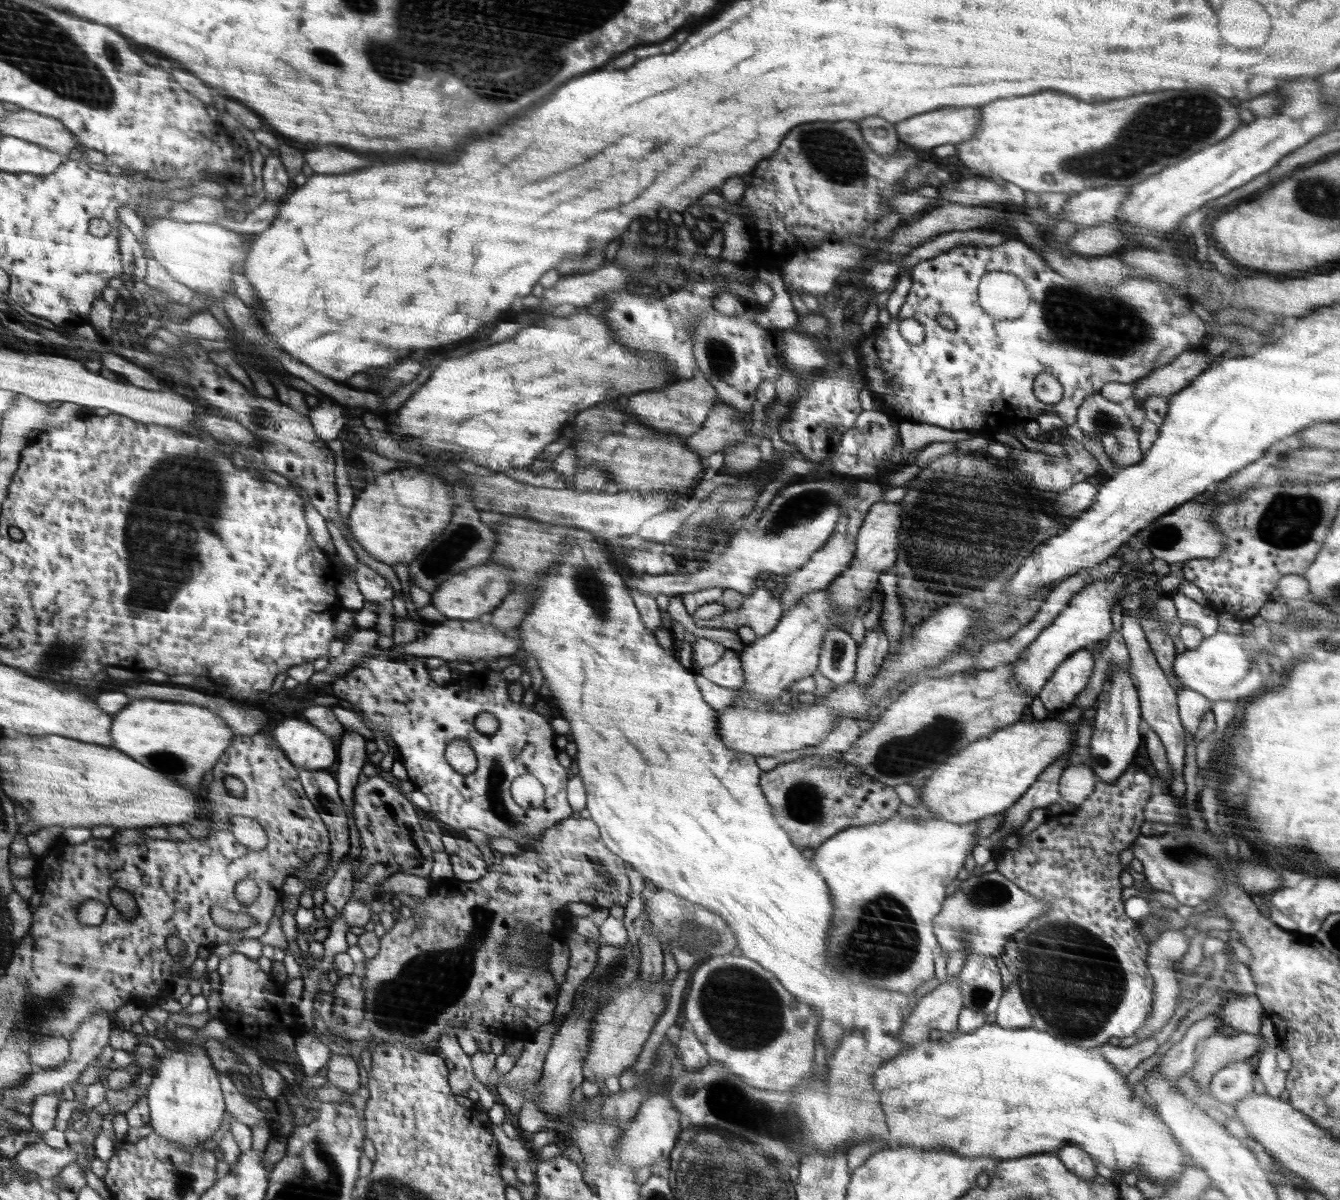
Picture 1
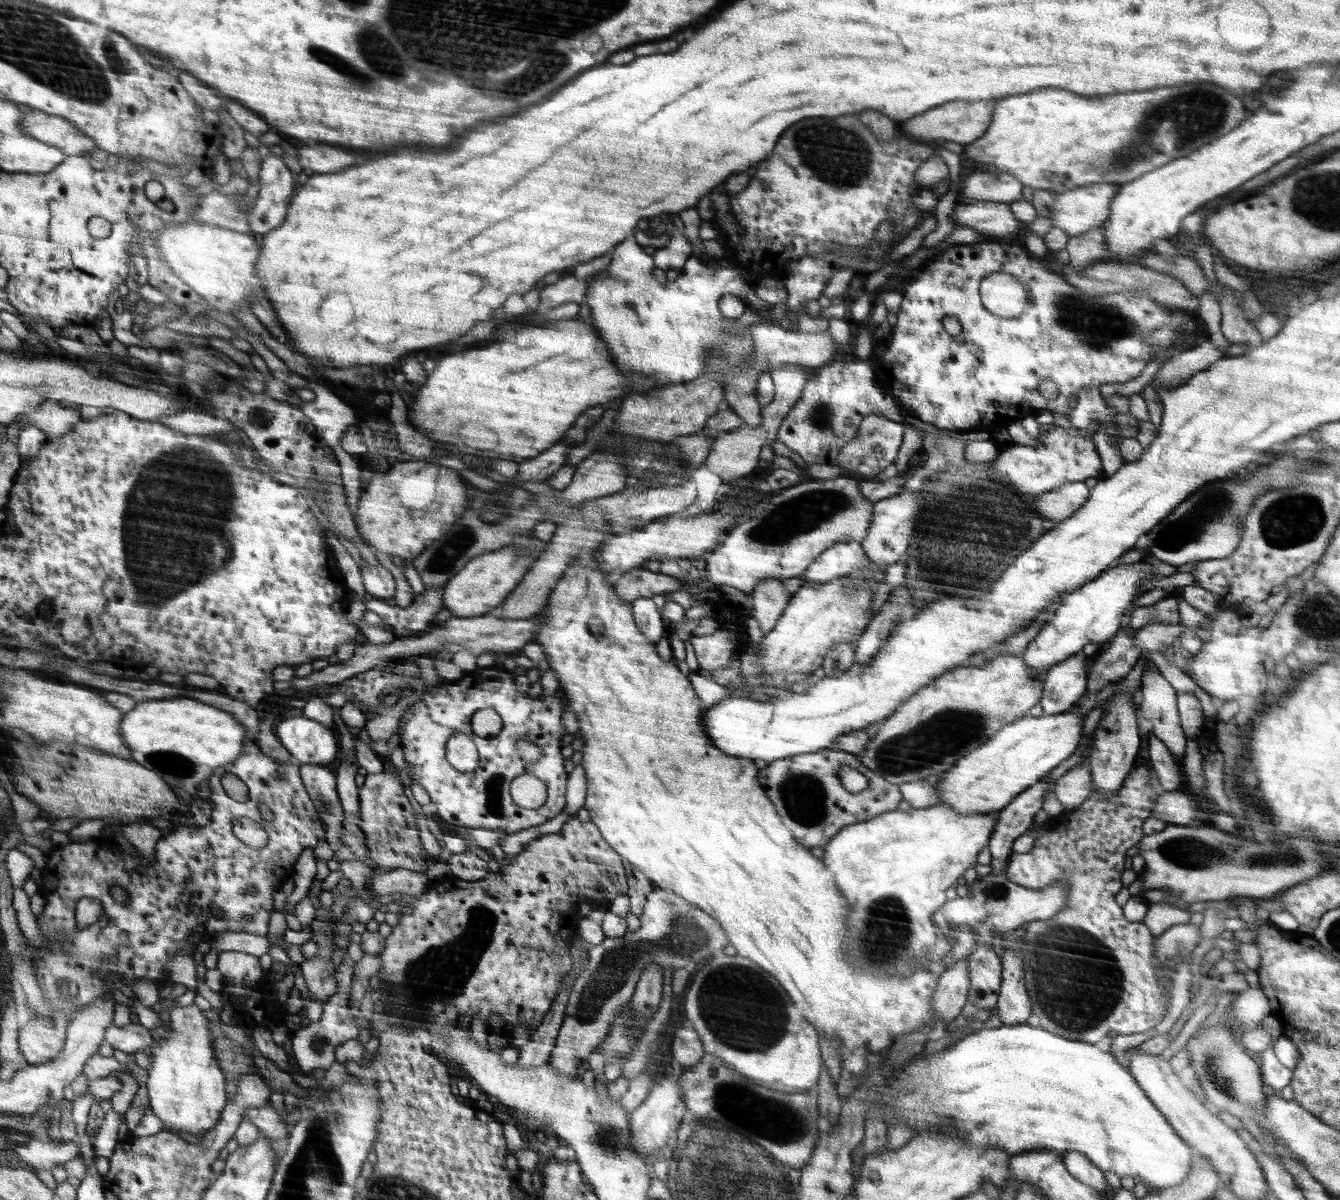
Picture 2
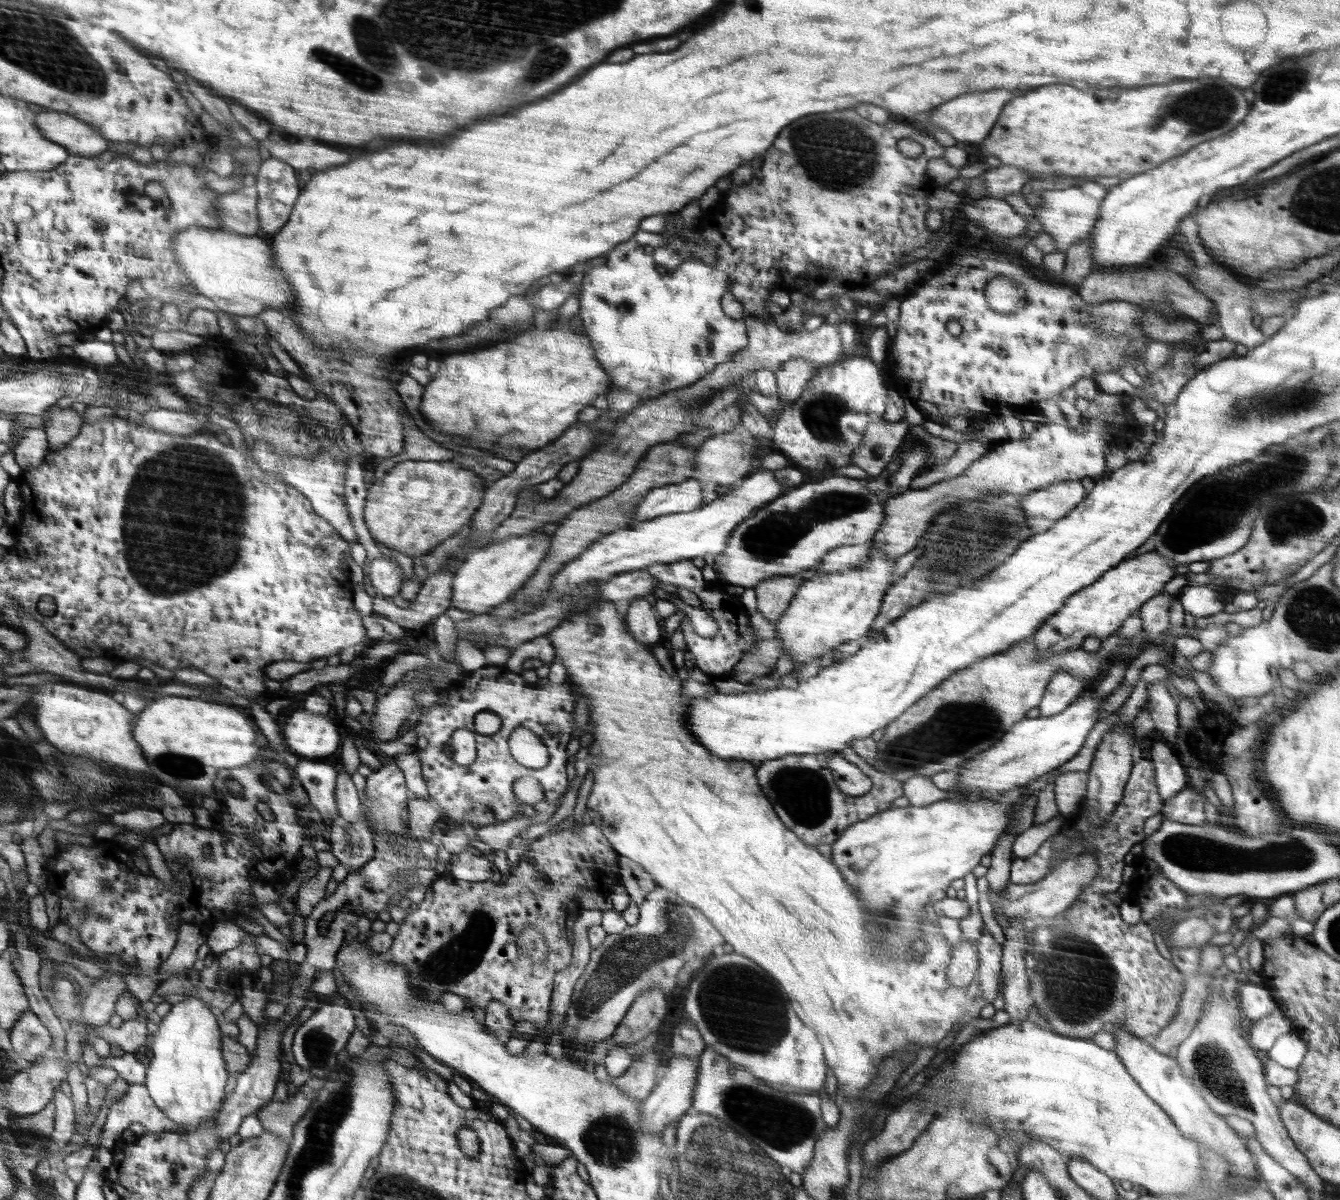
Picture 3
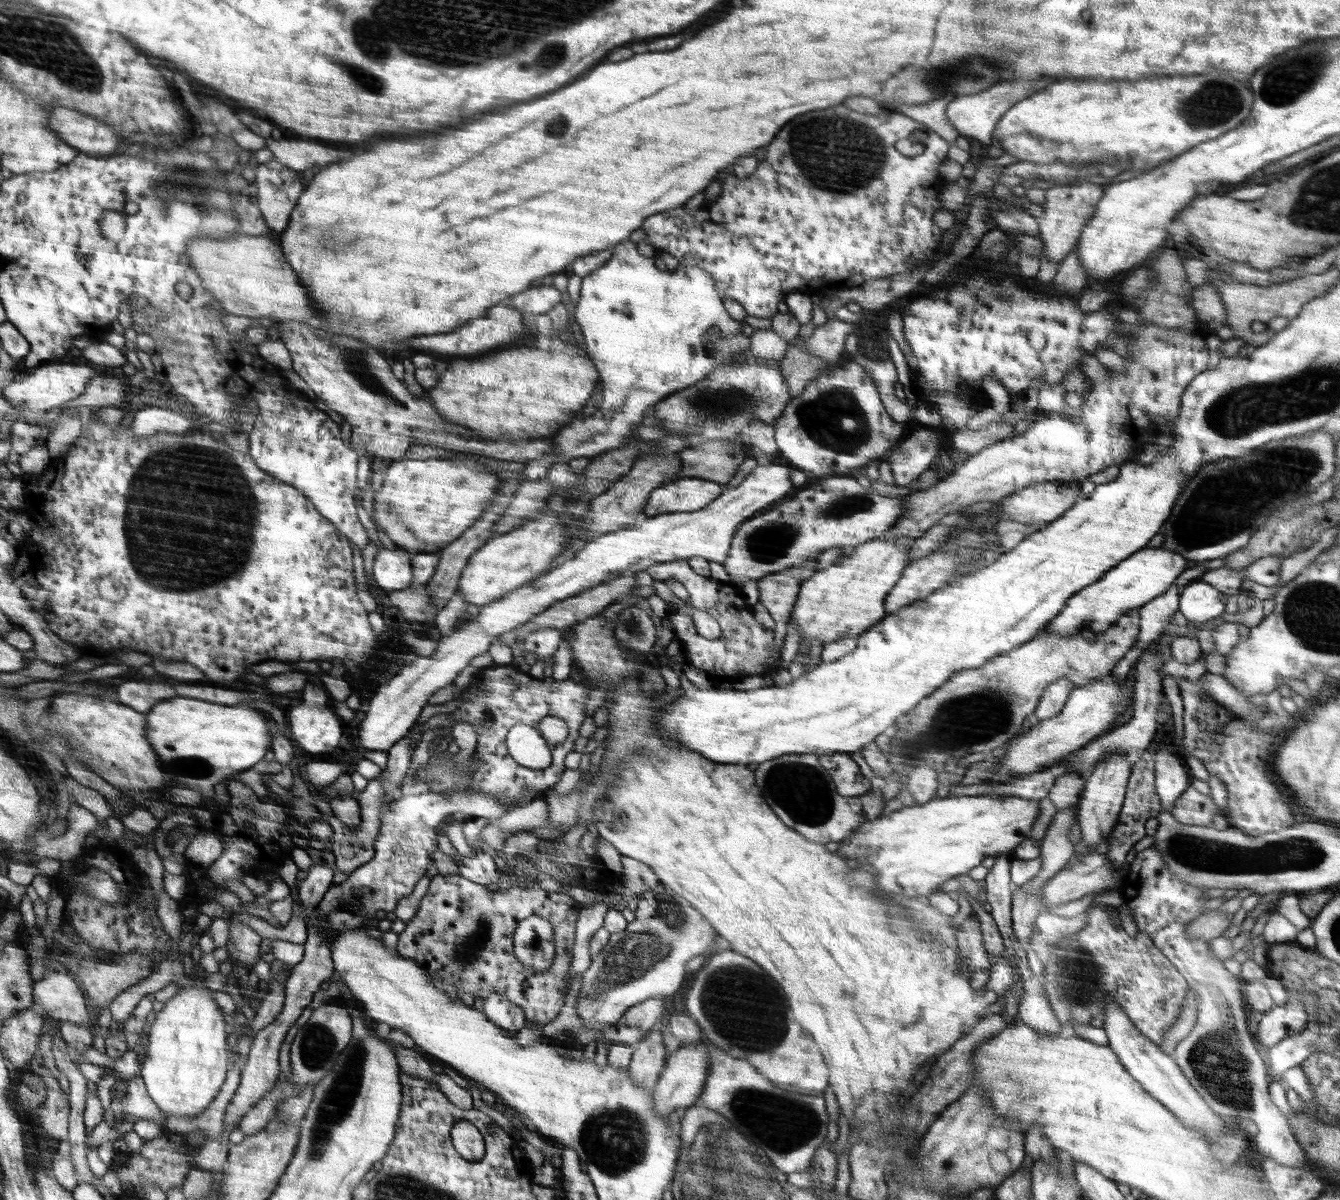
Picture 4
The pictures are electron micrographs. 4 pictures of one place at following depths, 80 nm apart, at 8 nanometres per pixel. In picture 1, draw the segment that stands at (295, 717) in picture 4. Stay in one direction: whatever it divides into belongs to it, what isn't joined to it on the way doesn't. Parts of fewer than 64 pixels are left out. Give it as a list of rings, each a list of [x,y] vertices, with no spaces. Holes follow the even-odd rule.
[[[286,719],[276,722],[271,731],[285,757],[298,770],[323,770],[336,760],[334,740],[309,721]]]

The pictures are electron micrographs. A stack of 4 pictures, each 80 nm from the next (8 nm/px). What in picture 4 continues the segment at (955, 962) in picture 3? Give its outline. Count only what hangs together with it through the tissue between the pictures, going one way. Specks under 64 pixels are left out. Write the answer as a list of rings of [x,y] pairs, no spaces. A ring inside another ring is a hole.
[[[970,916],[960,925],[960,935],[957,939],[960,946],[960,957],[966,971],[974,973],[978,969],[989,969],[991,964],[982,944],[982,930],[979,916]]]

